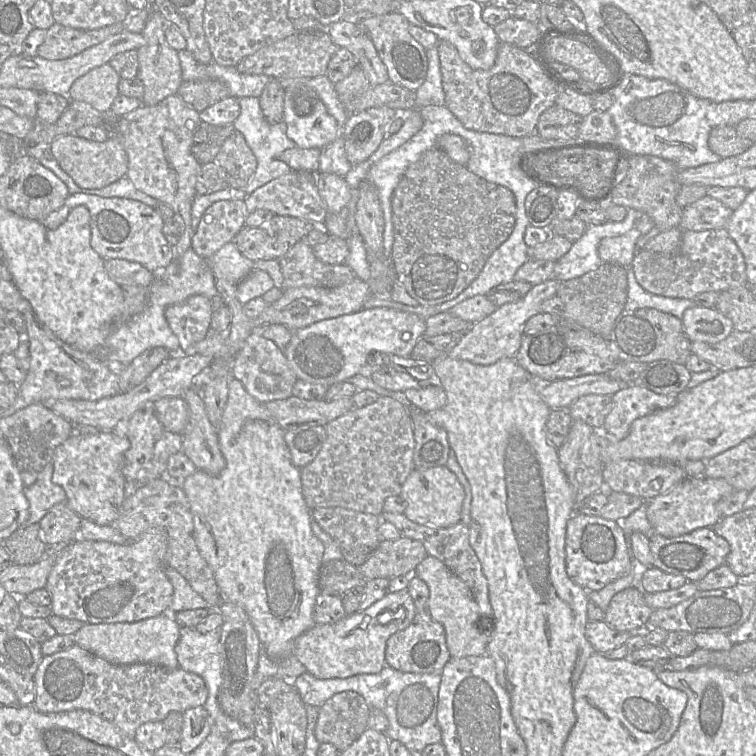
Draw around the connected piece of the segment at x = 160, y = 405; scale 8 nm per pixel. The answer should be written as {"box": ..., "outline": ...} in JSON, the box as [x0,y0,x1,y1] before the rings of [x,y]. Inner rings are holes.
{"box":[150,397,189,435],"outline":[[[182,397],[161,398],[150,406],[164,430],[183,435],[188,424],[189,411]]]}

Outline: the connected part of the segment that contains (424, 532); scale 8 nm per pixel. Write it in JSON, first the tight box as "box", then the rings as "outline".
{"box":[381,511,493,628],"outline":[[[383,511],[381,513],[382,520],[388,521],[392,523],[400,535],[402,537],[407,537],[413,540],[420,541],[427,554],[429,556],[434,556],[438,558],[440,561],[442,561],[453,573],[455,573],[462,581],[466,583],[466,585],[470,588],[473,597],[475,601],[477,602],[479,606],[479,611],[481,616],[484,616],[484,622],[486,622],[486,628],[488,627],[487,623],[493,623],[493,610],[489,601],[488,596],[488,583],[487,579],[483,574],[481,563],[475,554],[474,550],[472,549],[470,542],[469,542],[469,527],[465,524],[463,524],[461,521],[446,528],[440,528],[440,527],[428,527],[421,524],[417,524],[415,522],[412,522],[409,520],[403,513],[396,514],[391,512],[385,512]]]}

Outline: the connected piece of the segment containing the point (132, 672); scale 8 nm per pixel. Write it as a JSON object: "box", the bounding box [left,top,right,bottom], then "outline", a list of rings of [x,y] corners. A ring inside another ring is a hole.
{"box":[33,644,208,738],"outline":[[[76,644],[65,651],[43,656],[34,681],[33,706],[37,711],[87,710],[112,722],[130,738],[134,738],[140,725],[162,722],[171,712],[184,713],[203,706],[208,697],[203,678],[180,667],[170,669],[152,663],[111,664]]]}

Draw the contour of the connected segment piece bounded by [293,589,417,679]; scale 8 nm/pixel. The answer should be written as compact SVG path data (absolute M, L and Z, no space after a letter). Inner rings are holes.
M408 589L398 592L388 591L383 598L373 603L364 611L356 611L355 613L346 615L343 619L333 624L316 624L295 639L293 655L297 657L308 673L319 679L347 678L357 674L377 674L387 665L385 650L388 638L399 631L398 625L407 615L409 615L409 624L411 624L416 612L414 601ZM399 607L404 607L404 614L401 615L401 617L397 619L391 617L391 619L385 623L378 621L378 616L383 612L396 610Z

